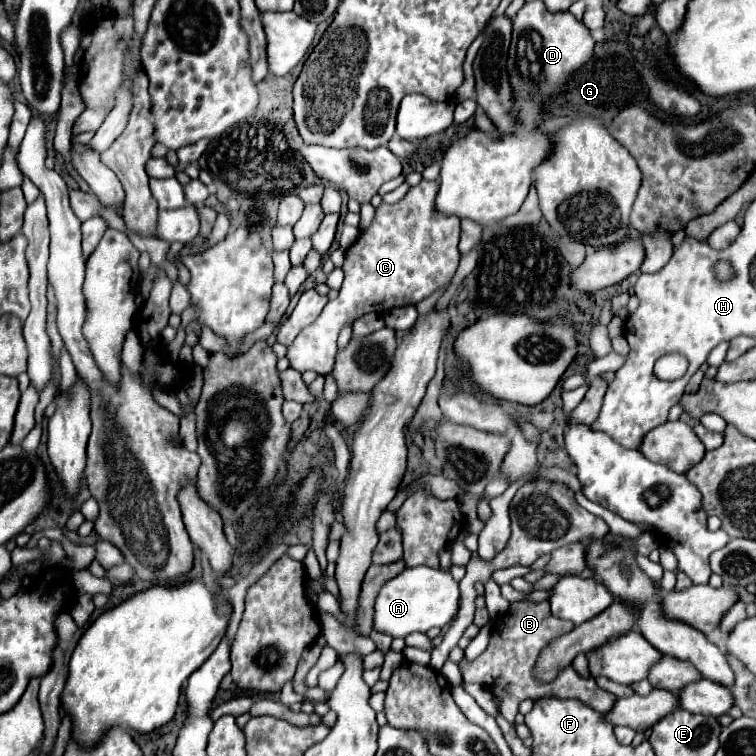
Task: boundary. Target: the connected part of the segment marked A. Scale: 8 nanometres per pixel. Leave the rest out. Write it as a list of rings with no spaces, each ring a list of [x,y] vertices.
[[[416,566],[406,568],[402,574],[386,582],[376,598],[374,630],[390,634],[392,638],[406,638],[412,632],[428,632],[430,628],[446,626],[458,612],[458,582],[450,572]]]

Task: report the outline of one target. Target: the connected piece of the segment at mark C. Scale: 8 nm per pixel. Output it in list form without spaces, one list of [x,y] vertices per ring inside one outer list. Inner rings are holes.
[[[422,180],[418,186],[410,188],[400,202],[382,204],[376,210],[370,228],[346,250],[342,266],[344,282],[338,298],[330,300],[318,320],[306,326],[288,346],[286,358],[290,360],[290,368],[298,372],[314,370],[320,376],[330,374],[338,350],[336,340],[346,322],[354,322],[366,312],[384,314],[398,306],[418,304],[452,280],[460,260],[460,220],[436,210],[436,192],[438,182]]]

